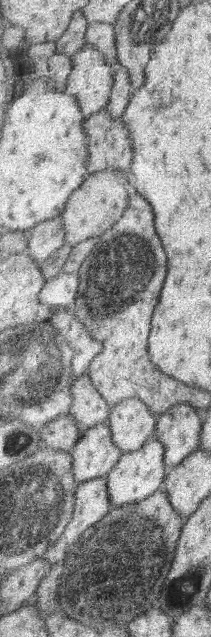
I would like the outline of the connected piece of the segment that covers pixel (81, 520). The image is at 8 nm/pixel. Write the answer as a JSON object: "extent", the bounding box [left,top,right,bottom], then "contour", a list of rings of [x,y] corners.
{"extent":[61,476,115,545],"contour":[[[107,476],[79,484],[75,494],[75,511],[61,535],[62,540],[70,539],[74,545],[84,535],[84,531],[102,521],[108,515],[108,511],[115,509],[111,505],[108,488]]]}

